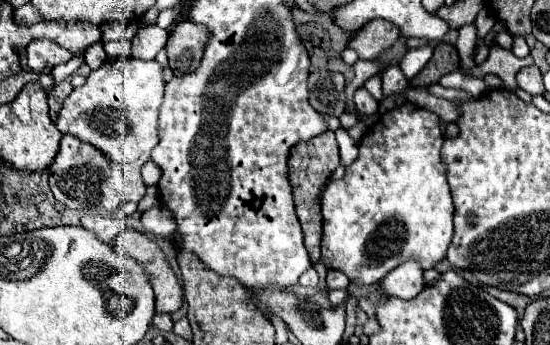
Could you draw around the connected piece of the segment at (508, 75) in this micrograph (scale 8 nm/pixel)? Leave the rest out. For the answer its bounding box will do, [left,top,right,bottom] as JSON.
[459,45,534,91]

